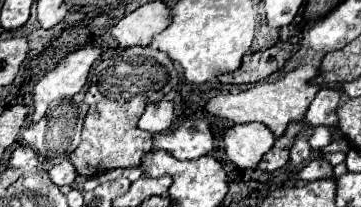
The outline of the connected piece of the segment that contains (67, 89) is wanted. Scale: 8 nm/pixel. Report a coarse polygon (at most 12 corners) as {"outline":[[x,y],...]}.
{"outline":[[99,46],[71,52],[33,90],[33,122],[87,84]]}

